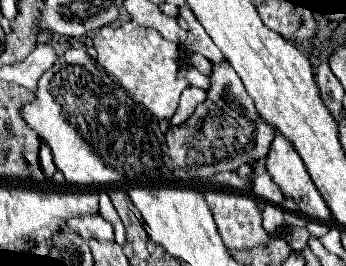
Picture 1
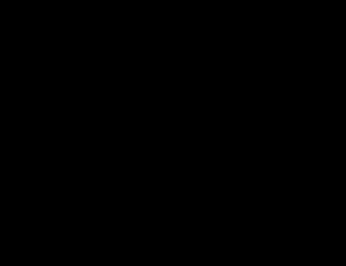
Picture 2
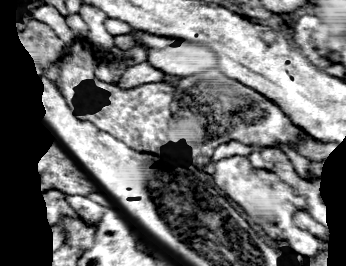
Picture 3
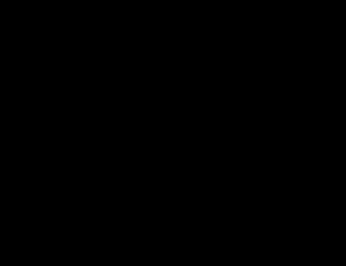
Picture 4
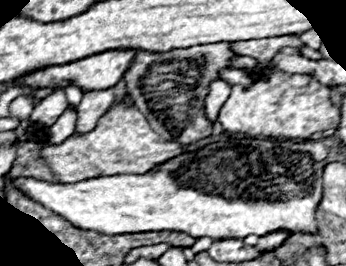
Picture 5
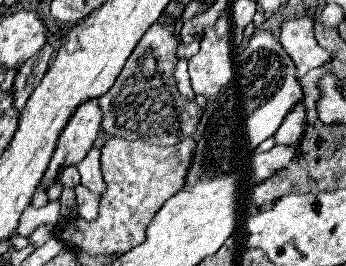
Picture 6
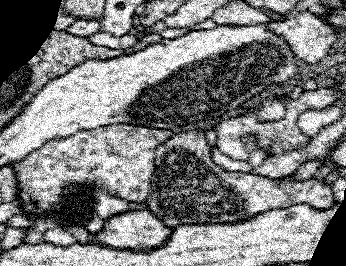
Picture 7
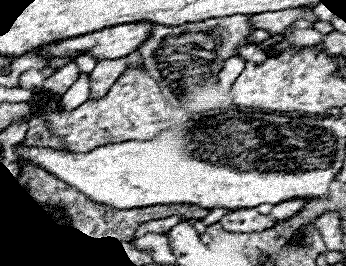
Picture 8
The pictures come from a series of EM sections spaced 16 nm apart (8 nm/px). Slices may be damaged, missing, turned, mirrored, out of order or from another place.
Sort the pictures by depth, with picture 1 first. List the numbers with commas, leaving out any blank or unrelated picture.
1, 5, 8, 6, 3, 7

